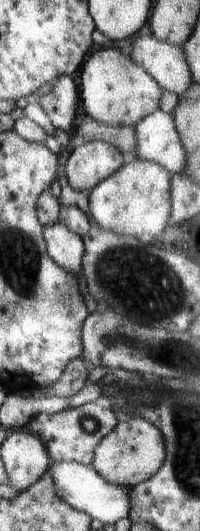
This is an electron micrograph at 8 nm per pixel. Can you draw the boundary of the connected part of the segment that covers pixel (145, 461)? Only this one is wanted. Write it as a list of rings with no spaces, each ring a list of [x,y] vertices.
[[[130,415],[119,418],[116,428],[100,441],[91,465],[108,483],[132,489],[148,481],[152,475],[156,475],[164,463],[164,457],[166,457],[166,445],[160,429],[144,417]]]

